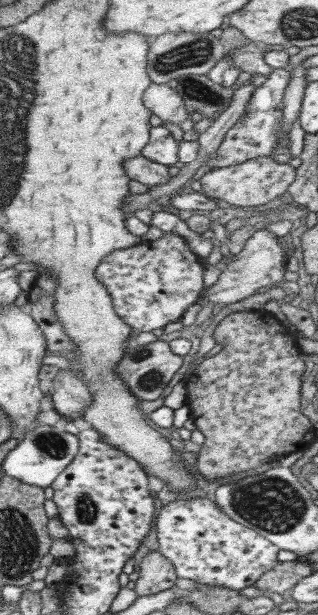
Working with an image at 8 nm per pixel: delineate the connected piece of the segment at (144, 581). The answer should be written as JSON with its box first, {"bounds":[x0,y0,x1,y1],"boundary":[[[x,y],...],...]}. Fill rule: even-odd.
{"bounds":[133,550,178,597],"boundary":[[[158,550],[148,553],[140,561],[138,573],[139,577],[133,584],[133,590],[140,597],[171,589],[178,579],[174,564]]]}

